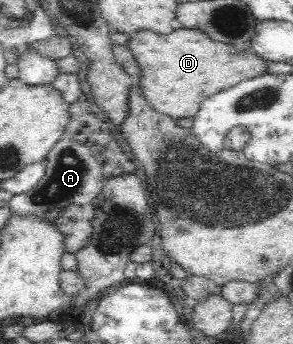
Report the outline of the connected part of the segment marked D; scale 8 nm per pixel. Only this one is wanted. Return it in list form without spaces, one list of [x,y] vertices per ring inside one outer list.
[[[175,26],[174,31],[158,35],[141,30],[126,42],[131,57],[137,61],[136,89],[159,115],[178,120],[193,117],[199,103],[208,95],[236,83],[265,75],[264,67],[253,50],[237,49],[209,41],[199,31]]]

